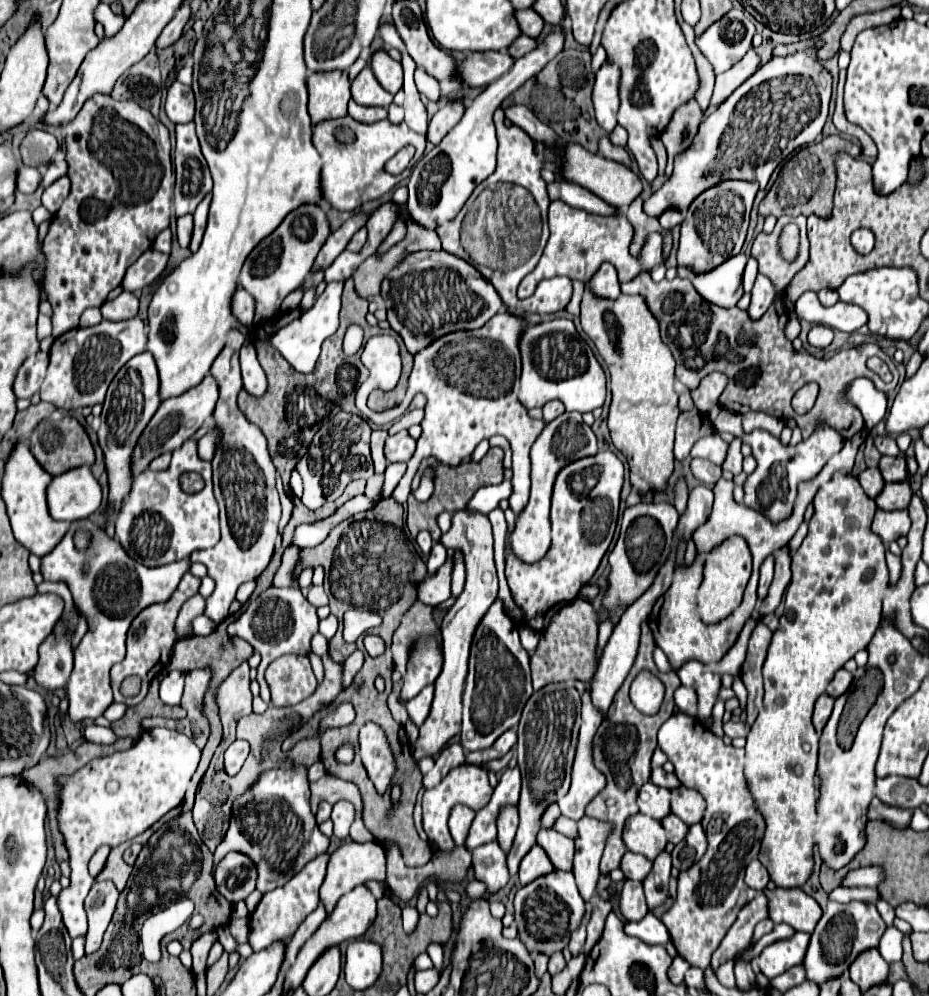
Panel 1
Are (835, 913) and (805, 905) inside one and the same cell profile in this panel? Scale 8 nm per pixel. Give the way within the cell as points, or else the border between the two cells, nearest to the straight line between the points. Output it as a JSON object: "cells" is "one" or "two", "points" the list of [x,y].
{"cells":"two","points":[[811,933],[811,931],[814,931],[814,928],[818,925],[819,919],[822,918],[823,911]]}

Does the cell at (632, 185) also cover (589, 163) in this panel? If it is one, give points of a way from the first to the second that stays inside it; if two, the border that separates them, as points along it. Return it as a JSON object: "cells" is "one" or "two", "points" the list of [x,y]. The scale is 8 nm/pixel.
{"cells":"one","points":[[612,170]]}

